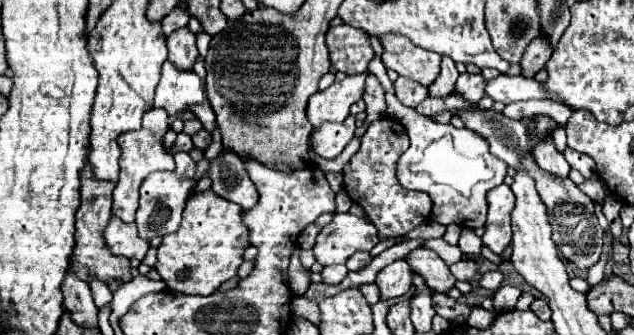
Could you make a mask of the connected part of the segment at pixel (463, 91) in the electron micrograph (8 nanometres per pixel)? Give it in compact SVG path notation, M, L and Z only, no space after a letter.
M460 74L460 78L456 80L456 86L454 86L454 92L458 96L462 96L466 102L480 102L482 98L482 88L484 88L486 80L482 78L482 74Z

